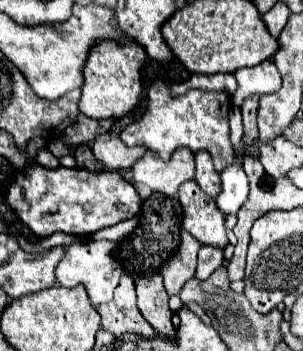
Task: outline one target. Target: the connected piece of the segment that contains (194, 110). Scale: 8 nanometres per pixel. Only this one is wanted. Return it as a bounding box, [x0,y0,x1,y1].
[119,80,235,172]

